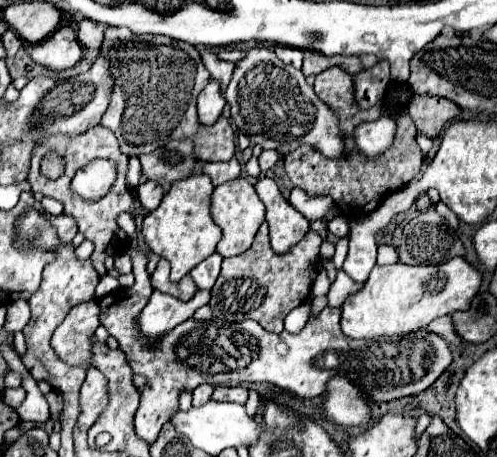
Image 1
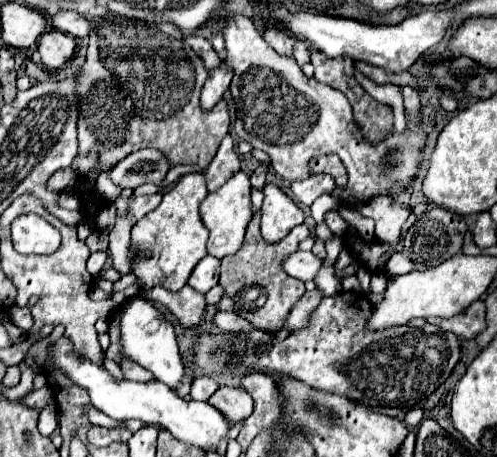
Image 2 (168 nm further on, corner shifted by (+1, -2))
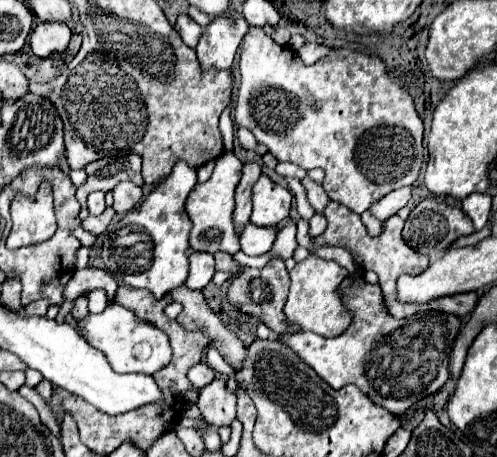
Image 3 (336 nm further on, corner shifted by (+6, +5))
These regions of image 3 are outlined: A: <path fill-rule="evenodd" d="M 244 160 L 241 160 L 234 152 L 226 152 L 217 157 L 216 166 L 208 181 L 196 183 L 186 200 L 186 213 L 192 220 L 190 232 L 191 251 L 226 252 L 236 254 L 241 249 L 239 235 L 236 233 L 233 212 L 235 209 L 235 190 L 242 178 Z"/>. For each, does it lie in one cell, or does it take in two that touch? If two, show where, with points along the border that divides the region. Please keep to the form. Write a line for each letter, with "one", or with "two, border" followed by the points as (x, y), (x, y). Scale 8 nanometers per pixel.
A: one

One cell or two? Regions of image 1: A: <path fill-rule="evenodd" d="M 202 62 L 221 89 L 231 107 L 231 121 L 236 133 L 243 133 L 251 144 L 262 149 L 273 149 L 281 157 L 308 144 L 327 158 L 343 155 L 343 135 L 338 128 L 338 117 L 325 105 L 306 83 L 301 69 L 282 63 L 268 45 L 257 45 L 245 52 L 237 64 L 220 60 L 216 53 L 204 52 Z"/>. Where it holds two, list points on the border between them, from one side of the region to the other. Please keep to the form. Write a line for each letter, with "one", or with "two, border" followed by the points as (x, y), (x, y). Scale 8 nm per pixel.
A: two, border (235, 64), (230, 79), (224, 93)

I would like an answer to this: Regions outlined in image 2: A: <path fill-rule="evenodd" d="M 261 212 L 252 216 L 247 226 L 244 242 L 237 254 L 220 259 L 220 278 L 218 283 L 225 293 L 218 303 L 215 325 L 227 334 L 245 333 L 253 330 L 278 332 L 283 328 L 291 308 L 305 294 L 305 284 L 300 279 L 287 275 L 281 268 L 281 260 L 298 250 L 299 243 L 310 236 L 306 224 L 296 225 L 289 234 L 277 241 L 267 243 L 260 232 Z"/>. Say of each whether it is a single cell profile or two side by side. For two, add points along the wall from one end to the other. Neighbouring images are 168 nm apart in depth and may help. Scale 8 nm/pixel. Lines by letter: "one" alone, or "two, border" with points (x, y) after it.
A: two, border (218, 311), (236, 312), (252, 322), (258, 329)

